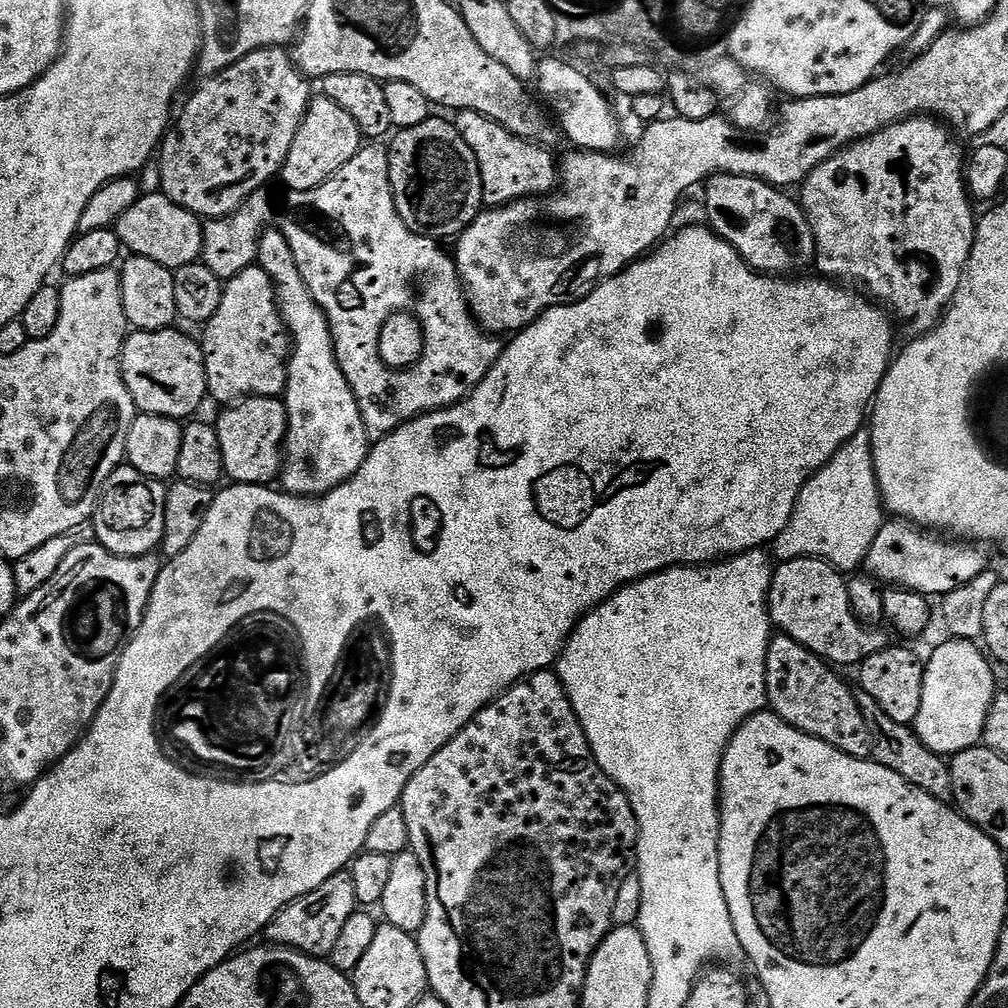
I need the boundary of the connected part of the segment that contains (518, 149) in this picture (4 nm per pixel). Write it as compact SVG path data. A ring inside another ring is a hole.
M457 111L454 123L466 146L474 150L474 158L478 158L482 194L488 208L502 208L513 200L524 200L528 196L546 196L557 187L558 164L552 161L547 147L518 138L496 120L477 112Z

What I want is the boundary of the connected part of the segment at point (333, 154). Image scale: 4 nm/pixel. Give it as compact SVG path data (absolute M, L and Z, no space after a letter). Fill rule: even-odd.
M322 94L313 95L308 101L308 109L298 126L298 134L294 134L294 142L290 145L290 154L286 154L286 162L282 166L279 179L284 180L283 187L290 192L309 192L322 182L326 182L362 147L362 137L358 125L346 110L342 110L335 102L330 102Z

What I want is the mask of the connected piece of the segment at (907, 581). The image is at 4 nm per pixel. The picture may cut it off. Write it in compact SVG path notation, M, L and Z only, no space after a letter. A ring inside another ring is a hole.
M899 518L885 519L878 538L870 545L863 571L881 585L905 588L929 598L943 598L990 568L989 549L979 542L952 539Z

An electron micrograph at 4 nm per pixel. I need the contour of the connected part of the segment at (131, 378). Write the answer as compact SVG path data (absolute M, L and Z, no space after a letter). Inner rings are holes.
M175 327L157 332L133 331L120 351L120 369L134 398L137 409L143 414L158 414L184 422L192 416L208 396L208 375L204 365L204 349L184 332Z

